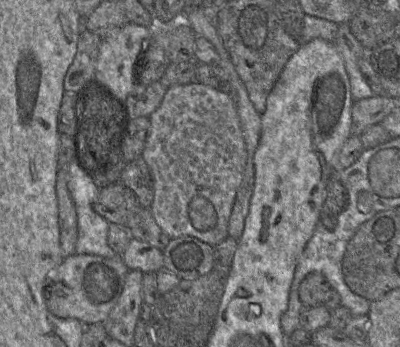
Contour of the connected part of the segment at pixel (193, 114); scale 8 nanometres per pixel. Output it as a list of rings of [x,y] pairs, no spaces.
[[[199,82],[171,86],[167,89],[161,105],[150,116],[149,136],[145,143],[142,157],[150,168],[154,181],[154,200],[149,208],[154,216],[156,223],[161,227],[164,233],[171,239],[180,236],[193,236],[205,243],[215,247],[228,237],[228,224],[232,212],[233,204],[236,198],[238,188],[243,179],[243,173],[247,160],[247,151],[243,133],[240,125],[239,116],[235,103],[227,93],[218,91],[212,87]]]

